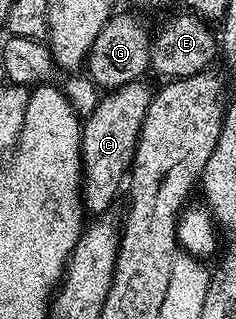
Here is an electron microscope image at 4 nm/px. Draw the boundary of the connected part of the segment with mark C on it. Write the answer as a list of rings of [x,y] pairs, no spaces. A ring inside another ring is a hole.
[[[139,80],[137,82],[129,82],[124,84],[113,92],[106,92],[101,95],[98,99],[98,103],[94,105],[93,110],[90,111],[88,117],[82,122],[82,197],[84,199],[84,206],[87,211],[91,210],[91,215],[97,216],[100,214],[105,214],[111,209],[110,201],[118,194],[118,189],[123,189],[124,179],[127,177],[128,171],[133,167],[134,164],[134,150],[138,147],[138,137],[142,131],[142,121],[144,116],[148,112],[148,104],[150,103],[152,97],[152,86],[146,83],[146,80]]]

